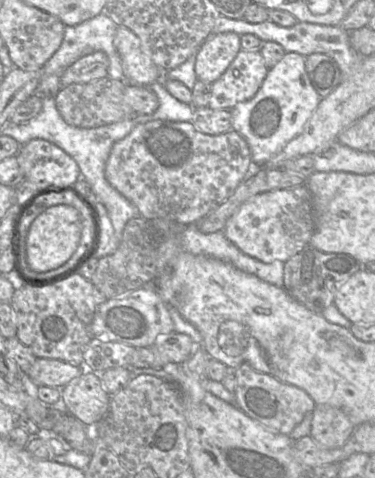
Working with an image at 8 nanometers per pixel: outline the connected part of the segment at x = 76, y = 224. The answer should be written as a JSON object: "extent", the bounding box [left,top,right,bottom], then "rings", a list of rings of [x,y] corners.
{"extent":[26,205,82,273],"rings":[[[56,205],[45,209],[32,223],[27,236],[26,253],[29,268],[47,273],[66,264],[78,248],[82,235],[82,220],[76,208]]]}

